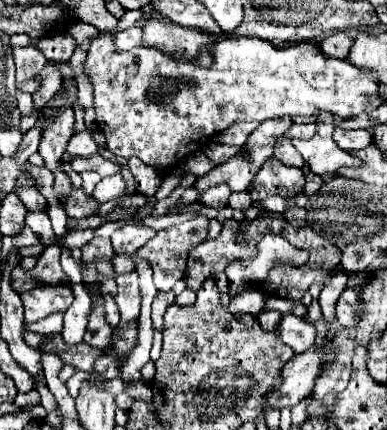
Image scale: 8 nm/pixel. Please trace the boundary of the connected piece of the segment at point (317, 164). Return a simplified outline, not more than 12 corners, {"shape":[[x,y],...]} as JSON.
{"shape":[[315,116],[317,134],[295,138],[293,146],[323,180],[361,160],[343,152],[331,138],[333,118]]}

